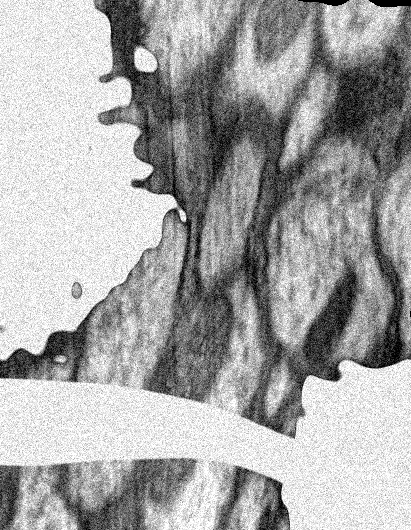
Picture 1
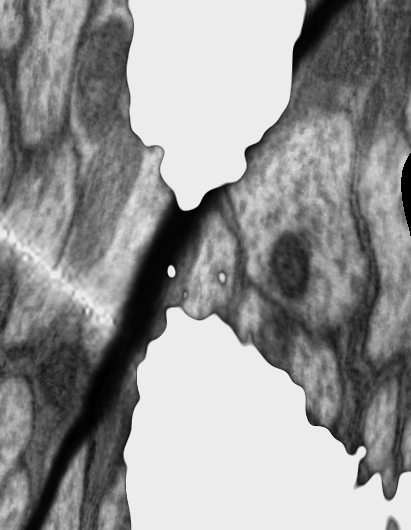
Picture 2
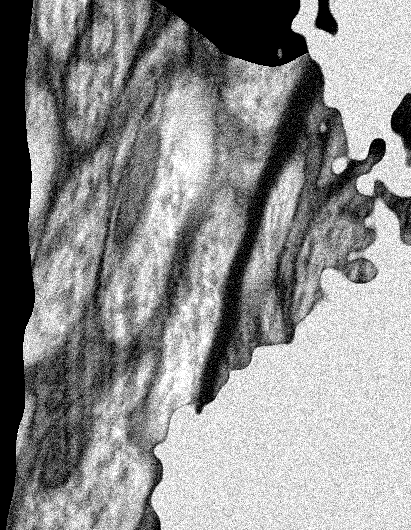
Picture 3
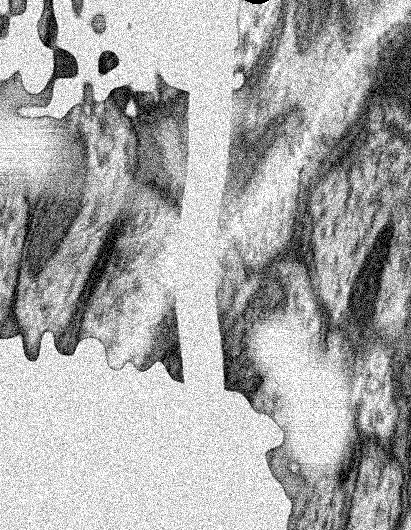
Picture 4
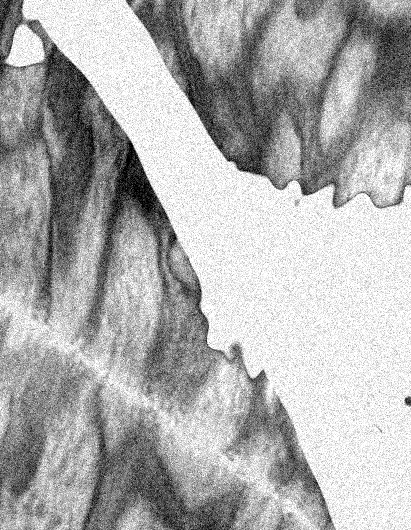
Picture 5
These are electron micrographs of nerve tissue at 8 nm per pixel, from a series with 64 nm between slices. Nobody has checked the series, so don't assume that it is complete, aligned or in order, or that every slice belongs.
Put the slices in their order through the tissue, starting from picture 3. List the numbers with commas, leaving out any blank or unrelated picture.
3, 1, 4, 5, 2

